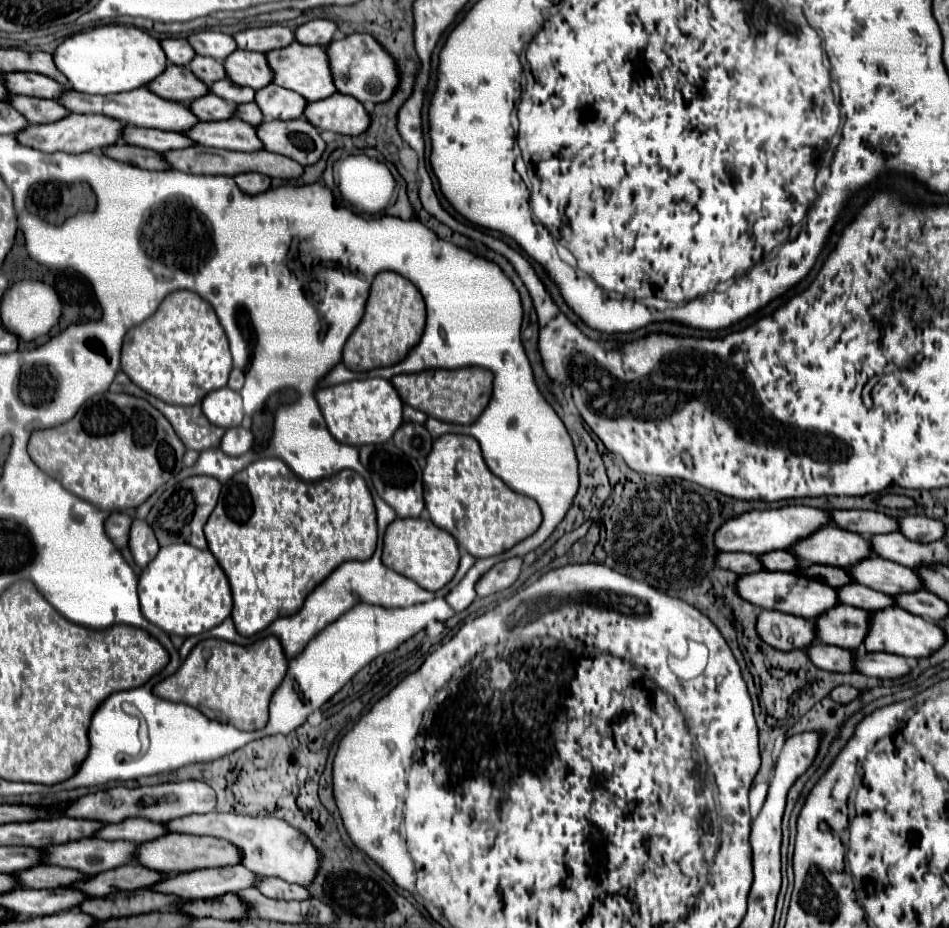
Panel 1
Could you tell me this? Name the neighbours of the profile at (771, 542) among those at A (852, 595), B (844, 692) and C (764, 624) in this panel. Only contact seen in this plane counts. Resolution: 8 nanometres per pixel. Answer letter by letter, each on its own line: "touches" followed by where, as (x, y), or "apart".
A: apart
B: apart
C: apart

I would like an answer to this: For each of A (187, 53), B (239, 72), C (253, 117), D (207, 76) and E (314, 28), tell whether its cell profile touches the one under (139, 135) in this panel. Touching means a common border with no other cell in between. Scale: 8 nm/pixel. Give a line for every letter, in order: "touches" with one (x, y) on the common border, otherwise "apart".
A: apart
B: apart
C: apart
D: apart
E: apart

